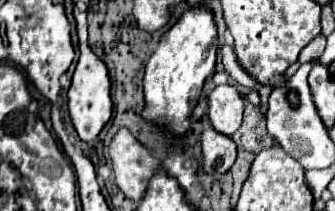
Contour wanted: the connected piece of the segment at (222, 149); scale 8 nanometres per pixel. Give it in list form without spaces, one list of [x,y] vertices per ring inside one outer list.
[[[213,128],[203,130],[201,148],[203,148],[203,170],[209,174],[225,174],[237,158],[235,142]]]

